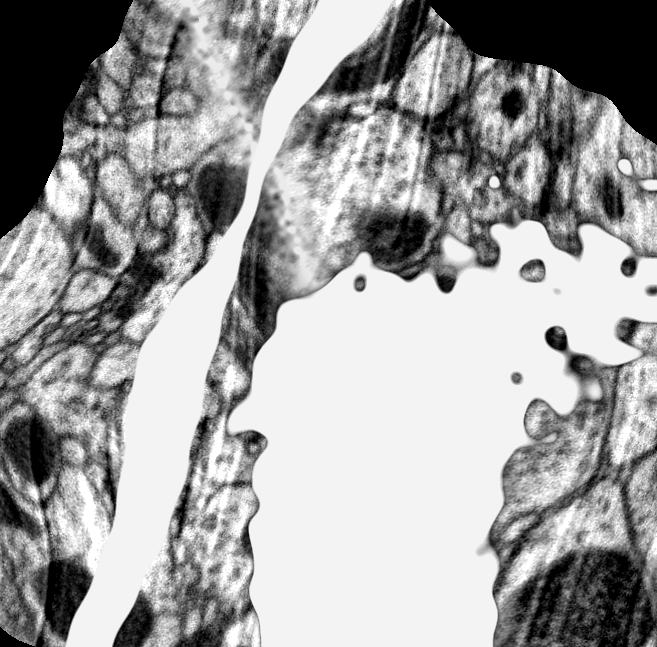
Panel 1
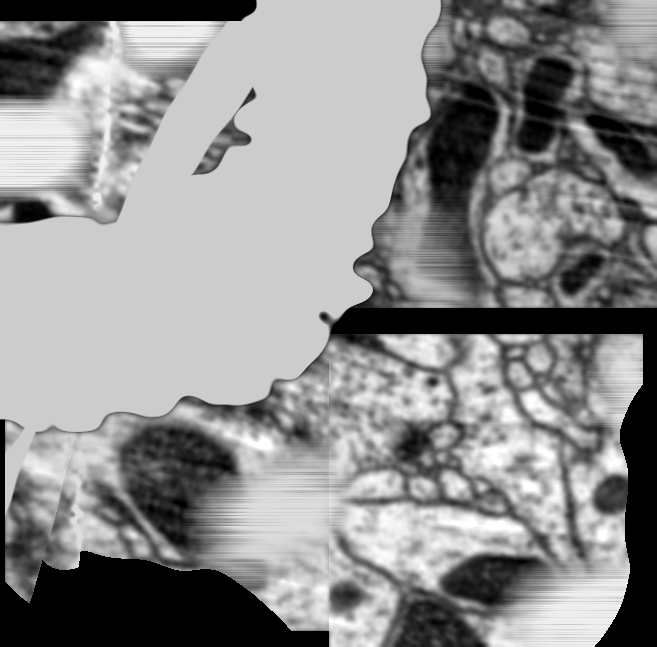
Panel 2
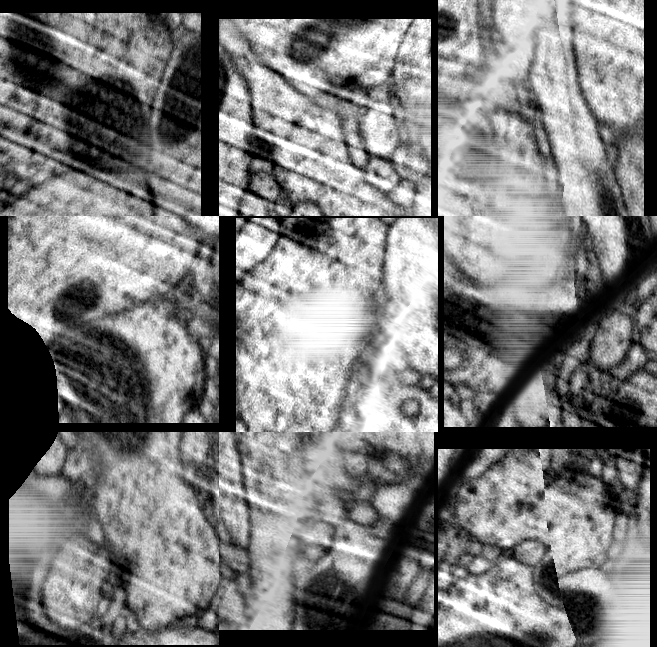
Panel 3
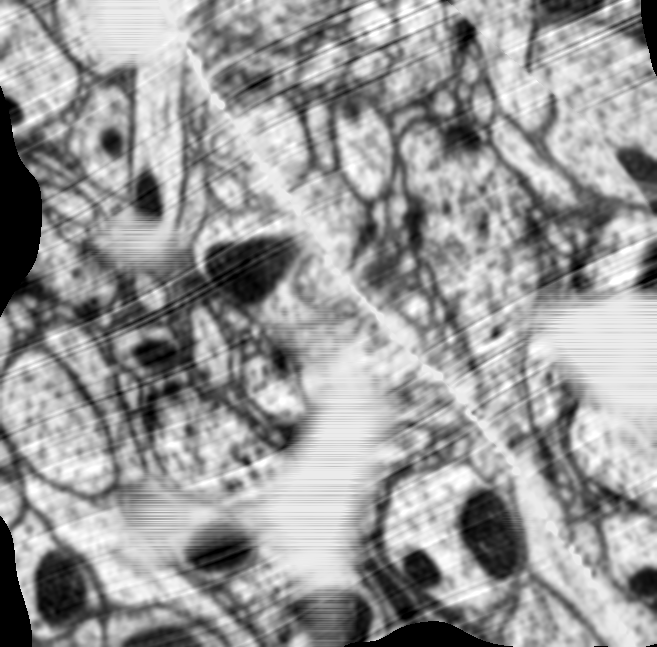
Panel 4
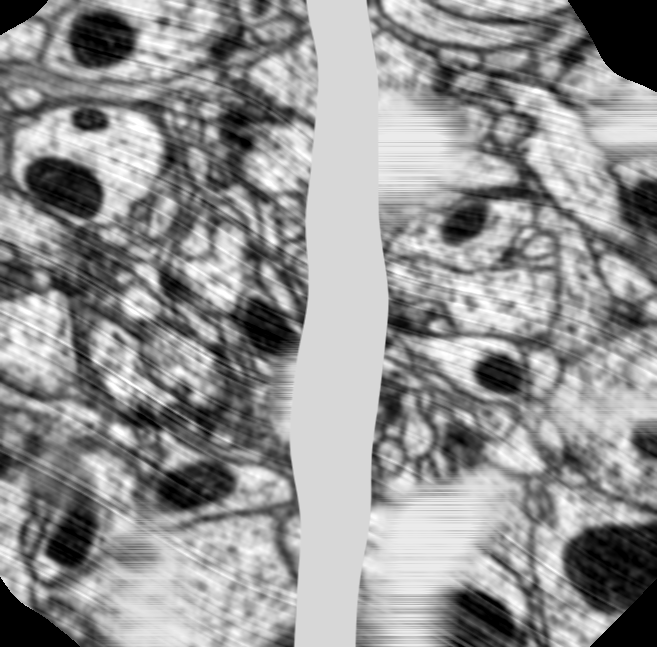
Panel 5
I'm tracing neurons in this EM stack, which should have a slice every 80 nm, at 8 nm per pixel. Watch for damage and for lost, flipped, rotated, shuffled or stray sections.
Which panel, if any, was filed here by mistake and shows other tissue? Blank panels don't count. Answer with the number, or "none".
none

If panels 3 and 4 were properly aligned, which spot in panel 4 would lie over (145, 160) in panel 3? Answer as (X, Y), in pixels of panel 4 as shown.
(535, 14)

